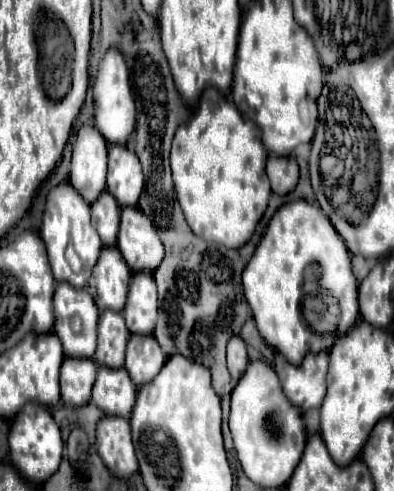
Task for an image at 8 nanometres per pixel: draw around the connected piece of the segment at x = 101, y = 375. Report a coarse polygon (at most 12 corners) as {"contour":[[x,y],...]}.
{"contour":[[98,367],[92,401],[130,417],[136,385],[124,367]]}

